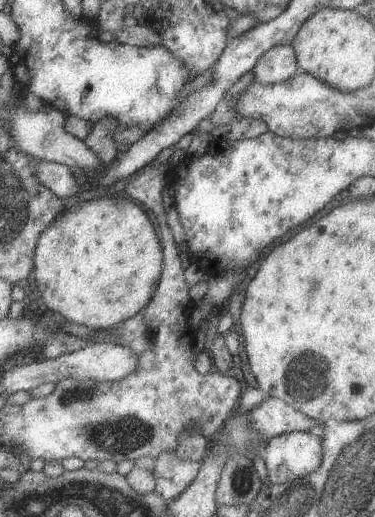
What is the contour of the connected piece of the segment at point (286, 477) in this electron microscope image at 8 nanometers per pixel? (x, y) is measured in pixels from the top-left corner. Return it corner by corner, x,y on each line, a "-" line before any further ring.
309,431
275,435
263,449
269,481
290,485
317,471
323,463
323,438

